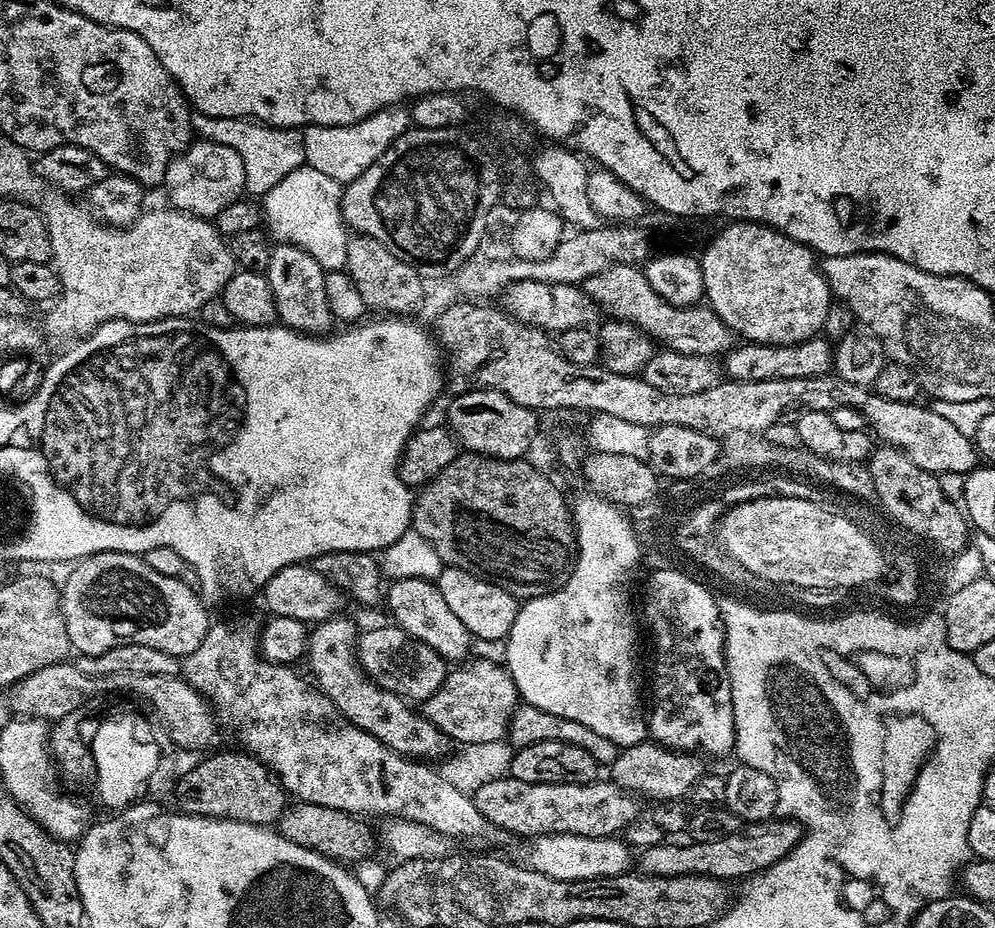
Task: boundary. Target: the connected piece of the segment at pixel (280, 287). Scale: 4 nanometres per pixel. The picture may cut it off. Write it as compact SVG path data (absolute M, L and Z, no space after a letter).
M277 243L273 247L266 275L274 294L276 319L283 327L293 328L295 332L303 332L309 336L320 336L333 327L330 306L326 303L324 274L323 266L318 264L313 255L306 254L306 250L287 243Z

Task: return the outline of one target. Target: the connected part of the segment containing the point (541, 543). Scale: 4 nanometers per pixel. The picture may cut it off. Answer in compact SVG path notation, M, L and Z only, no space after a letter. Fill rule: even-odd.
M461 451L454 458L454 462L450 462L450 466L446 466L446 470L442 470L442 474L438 474L429 484L423 485L415 493L412 506L412 528L437 551L438 558L441 559L444 566L460 567L472 575L480 576L490 583L496 583L521 601L531 600L533 596L545 596L559 590L568 581L568 576L572 573L576 551L576 526L572 522L570 500L567 500L560 493L559 486L542 469L535 468L534 465L527 464L528 462L524 458L499 460L493 456L483 456L477 452Z

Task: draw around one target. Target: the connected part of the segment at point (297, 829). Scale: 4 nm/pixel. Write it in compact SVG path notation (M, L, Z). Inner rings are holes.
M297 803L296 808L285 809L278 821L278 830L286 839L312 848L324 856L343 864L361 863L373 855L378 848L378 840L367 826L351 813L338 811L337 808L322 807L317 804Z

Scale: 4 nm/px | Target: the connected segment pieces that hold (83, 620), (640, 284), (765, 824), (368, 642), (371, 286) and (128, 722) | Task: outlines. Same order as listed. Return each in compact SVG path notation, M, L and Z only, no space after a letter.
M95 552L93 556L85 556L75 561L75 563L71 565L71 568L72 573L65 578L64 584L62 583L60 605L64 611L68 643L75 651L77 648L77 653L79 653L80 656L97 656L106 650L115 648L117 644L137 644L138 646L154 646L154 650L166 650L166 654L183 658L194 650L198 650L198 646L202 646L202 638L206 638L210 627L210 619L208 620L207 612L209 609L206 607L205 601L202 599L199 591L197 591L193 585L191 588L191 586L187 584L187 579L179 576L158 574L158 570L150 570L150 566L146 566L144 559L131 552Z
M612 264L606 270L586 278L582 285L584 293L596 303L601 313L611 319L624 320L651 336L657 345L678 354L723 357L734 346L734 334L714 309L707 306L683 308L674 306L650 286L643 271L634 264Z
M773 818L756 824L745 823L727 838L718 842L665 842L643 849L638 856L639 871L646 876L712 876L715 880L743 881L757 872L764 872L774 862L786 858L800 844L804 829L795 820Z
M395 626L372 628L369 632L361 631L356 642L356 658L360 661L360 669L374 683L409 702L428 700L430 694L440 689L450 671L446 661L434 650L430 650L430 646L418 642Z
M353 235L346 246L345 269L354 278L369 313L404 318L424 300L425 277L420 275L417 268L410 266L410 262L402 262L398 254L390 254L390 250L386 250L378 238Z
M134 716L103 719L92 739L92 753L95 758L96 790L104 805L110 810L123 810L129 804L135 803L144 790L144 784L155 774L160 762L160 748L156 741L150 739L150 734L143 722Z

